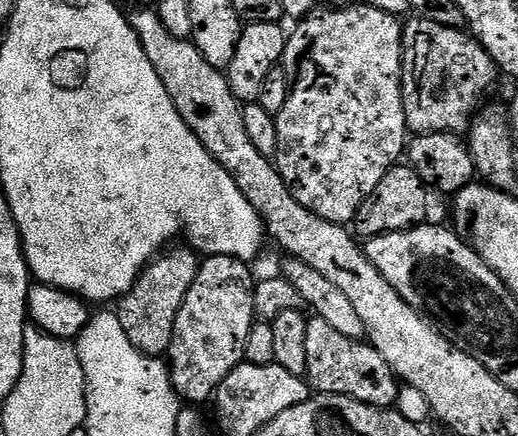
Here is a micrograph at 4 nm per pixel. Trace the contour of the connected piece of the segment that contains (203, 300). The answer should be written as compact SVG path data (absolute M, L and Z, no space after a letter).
M207 256L205 260L199 264L198 274L192 283L192 287L188 291L188 295L184 299L184 307L180 307L180 315L176 315L176 327L172 331L172 343L168 354L168 364L170 366L170 378L174 384L174 390L178 393L179 398L186 403L198 403L194 401L209 402L211 398L217 394L220 383L224 383L224 379L228 379L228 375L237 367L246 361L246 348L248 347L248 335L252 331L252 327L256 324L256 314L254 312L254 287L256 277L250 274L251 266L245 261L236 259L235 257L211 257Z

